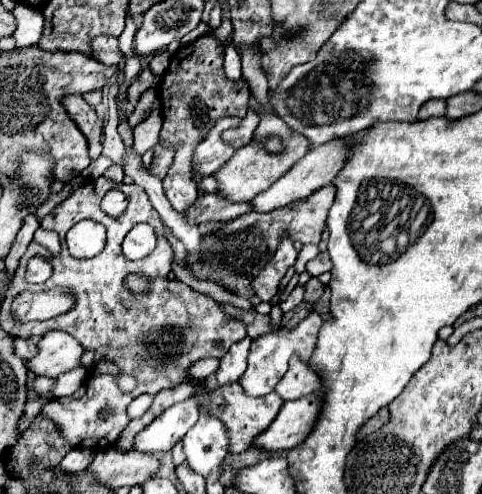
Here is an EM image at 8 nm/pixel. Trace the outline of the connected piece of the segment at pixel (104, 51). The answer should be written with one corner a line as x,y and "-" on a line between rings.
96,36
96,40
92,40
92,58
106,66
118,66
122,62
118,40
112,36

